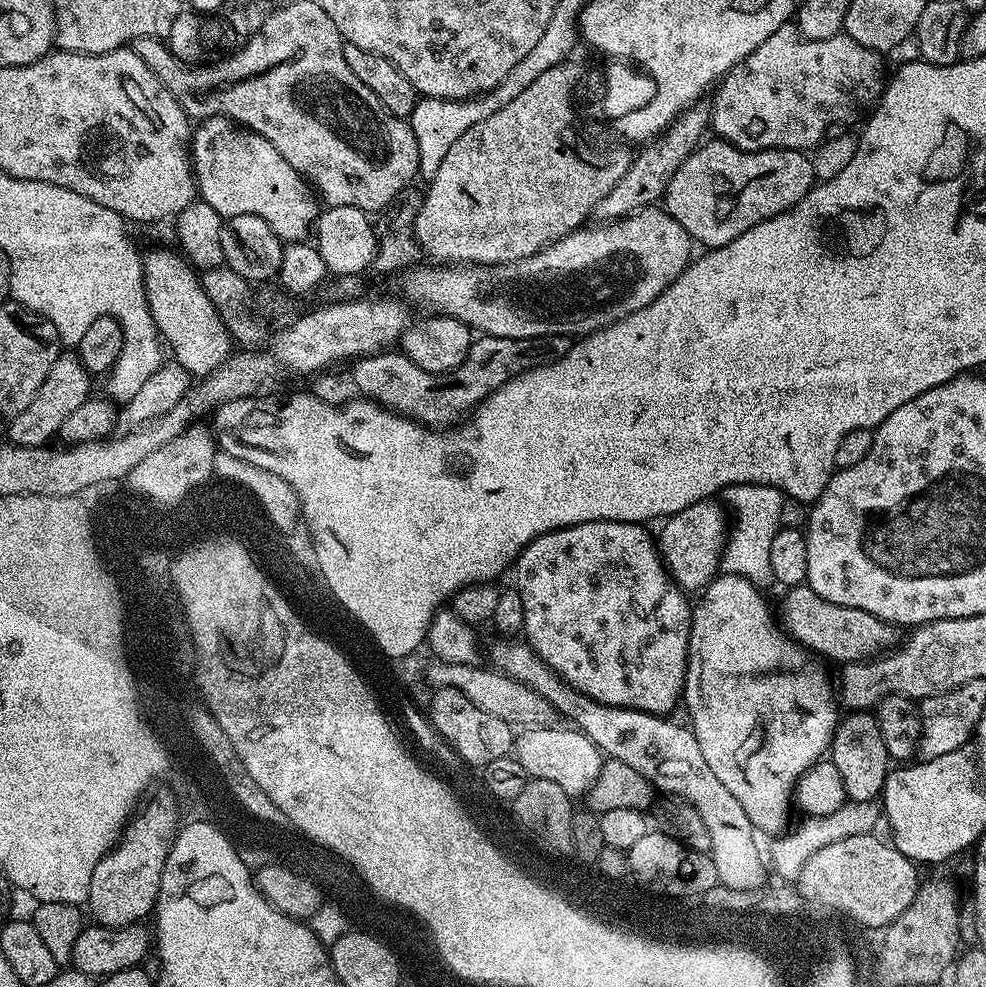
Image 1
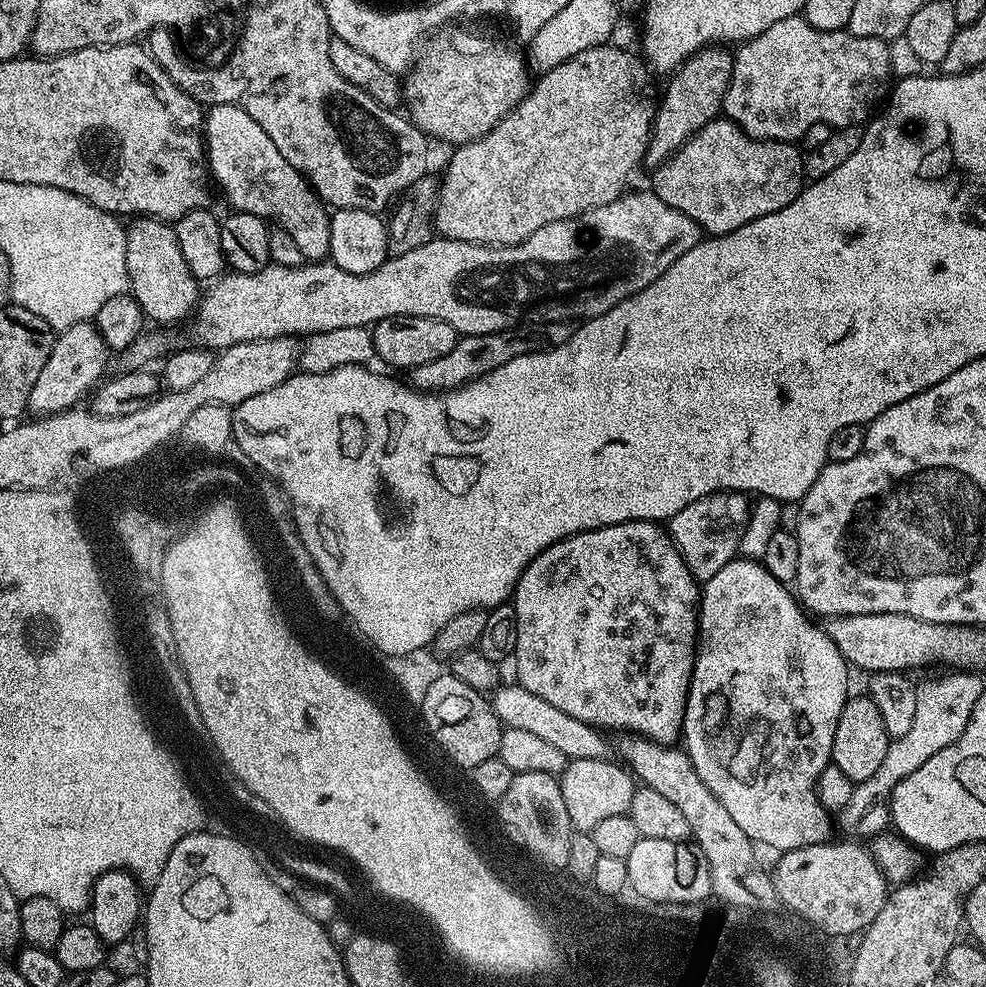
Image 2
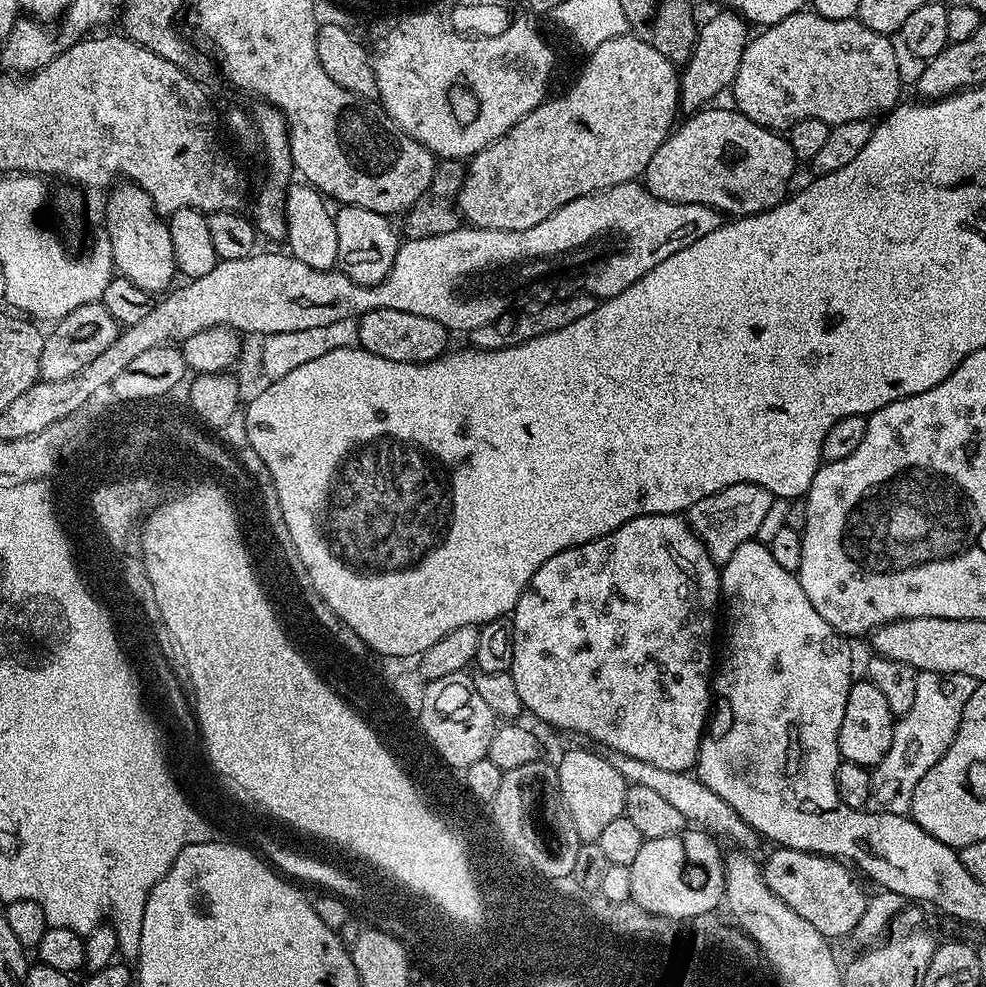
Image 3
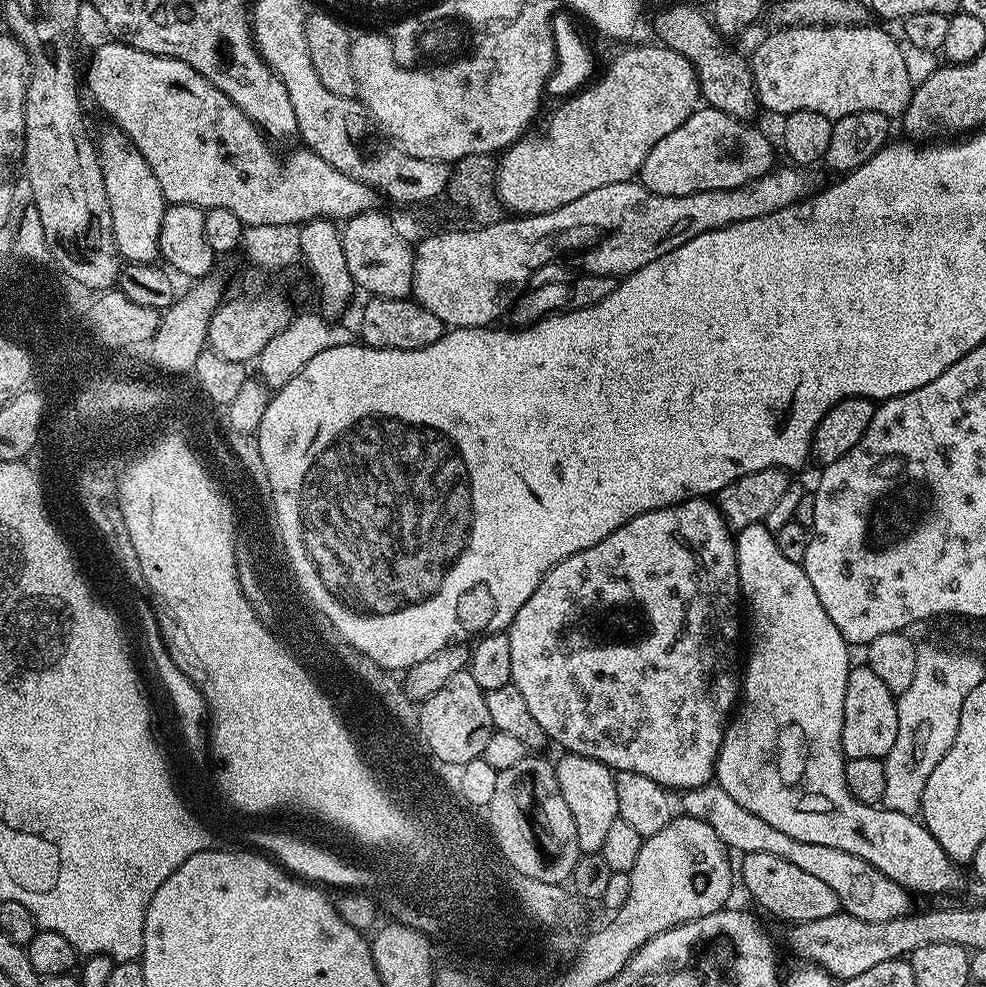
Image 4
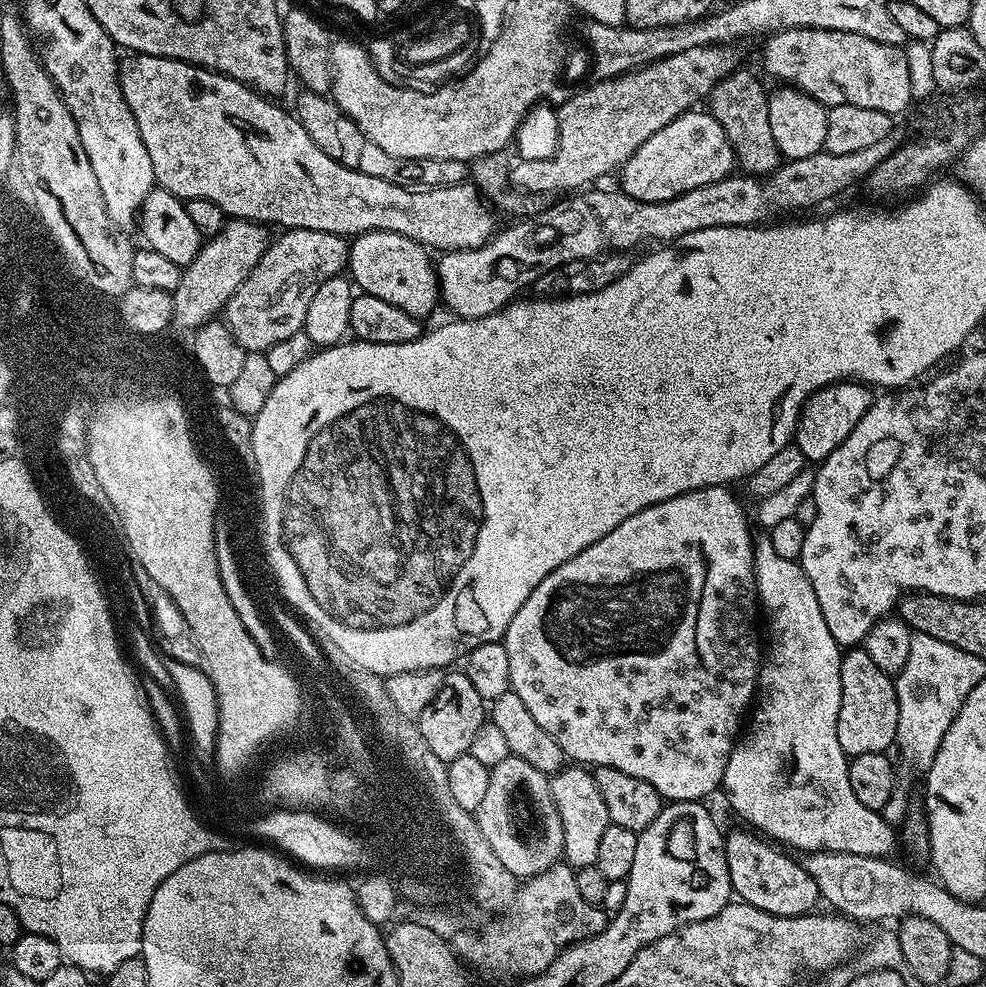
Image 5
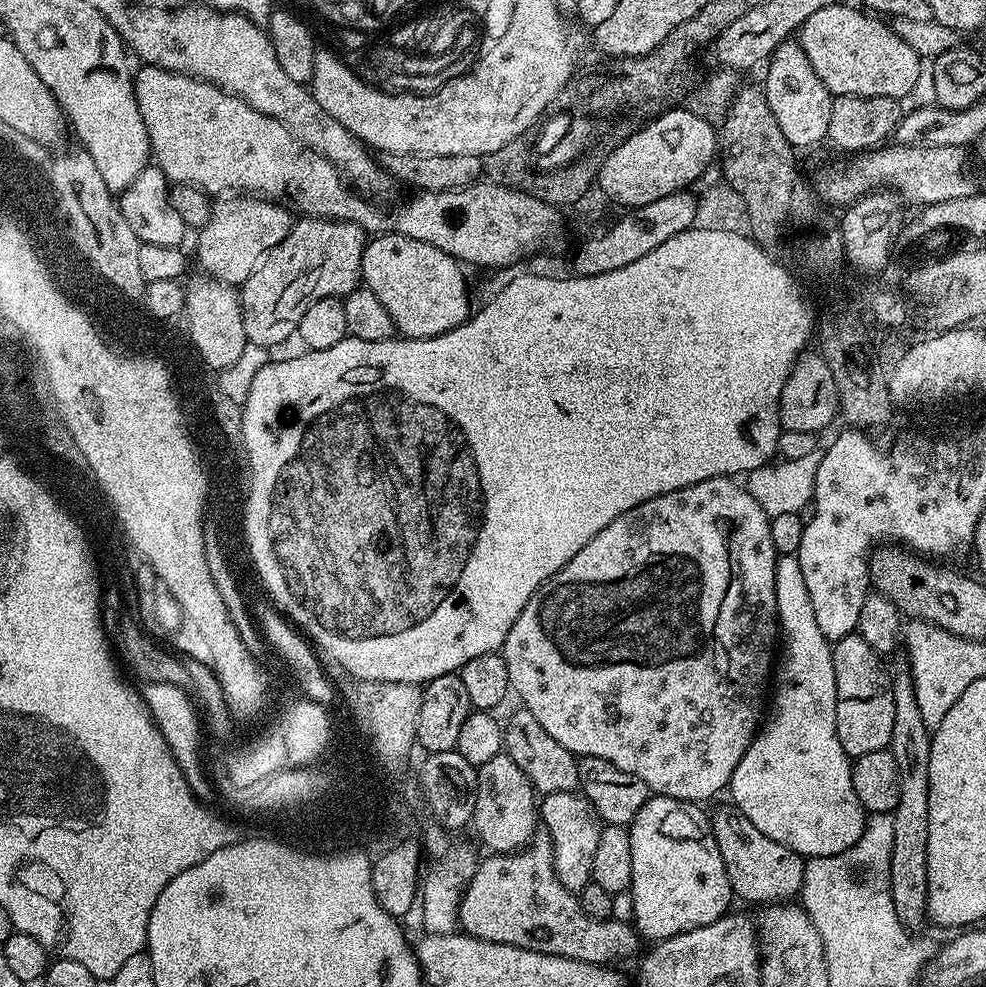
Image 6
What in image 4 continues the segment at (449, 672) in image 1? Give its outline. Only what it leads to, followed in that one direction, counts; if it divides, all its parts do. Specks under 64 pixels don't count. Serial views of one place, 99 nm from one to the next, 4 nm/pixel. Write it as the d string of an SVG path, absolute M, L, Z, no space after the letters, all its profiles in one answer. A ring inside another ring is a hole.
M709 782L697 788L689 788L681 791L679 796L678 804L684 807L681 808L683 815L698 818L710 825L714 834L718 834L718 838L722 838L724 845L733 853L740 852L744 856L774 854L774 858L782 858L806 870L806 874L826 882L826 886L838 894L841 909L849 916L862 922L890 922L913 911L913 897L908 889L886 878L882 870L870 866L870 862L858 858L858 854L846 854L846 850L838 850L834 846L818 846L818 842L798 842L798 838L790 838L790 834L770 826L770 822L758 818L758 814L750 814L746 806L738 806L738 802L734 802L734 798L730 798L730 794L726 794L726 790L722 790L718 783Z

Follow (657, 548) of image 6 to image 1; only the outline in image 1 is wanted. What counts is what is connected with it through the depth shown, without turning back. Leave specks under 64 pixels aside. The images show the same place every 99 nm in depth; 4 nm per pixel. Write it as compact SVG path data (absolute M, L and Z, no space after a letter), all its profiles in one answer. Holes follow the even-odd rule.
M586 522L585 524L579 524L578 526L570 526L569 528L559 528L553 532L547 532L542 534L538 538L534 538L526 547L524 547L519 558L514 565L514 573L516 572L516 580L514 580L514 587L518 590L518 594L522 594L522 607L526 610L526 622L524 623L523 635L526 637L526 642L532 647L538 654L538 658L542 658L542 662L546 662L546 666L550 666L558 675L564 679L568 685L575 688L576 691L586 694L590 698L594 698L598 702L603 704L609 704L610 706L618 706L619 708L633 708L639 712L649 712L655 716L667 717L675 710L676 704L681 703L684 695L684 675L686 674L686 662L688 661L688 635L690 634L690 624L692 622L692 608L690 607L690 600L688 604L686 592L683 588L672 580L669 576L667 569L664 567L664 563L661 560L660 553L657 549L657 541L647 532L647 527L644 524L627 524L626 522Z

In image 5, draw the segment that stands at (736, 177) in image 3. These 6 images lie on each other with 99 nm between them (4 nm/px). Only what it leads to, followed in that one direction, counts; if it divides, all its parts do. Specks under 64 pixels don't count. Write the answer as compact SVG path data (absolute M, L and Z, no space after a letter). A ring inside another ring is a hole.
M693 110L674 118L674 122L670 122L670 126L662 126L662 130L650 134L650 138L646 138L646 142L642 142L642 146L638 146L638 150L634 150L634 154L630 154L624 167L619 169L619 187L630 198L657 204L666 202L670 198L678 198L690 190L698 190L698 186L706 186L724 180L727 176L733 175L736 167L736 155L730 146L730 138L726 138L726 130L722 130L722 126L718 126L718 122L713 118L711 112Z

